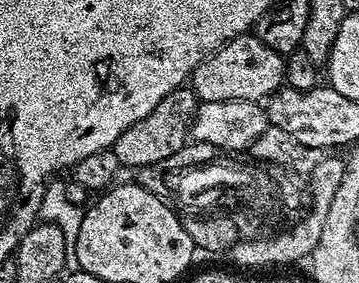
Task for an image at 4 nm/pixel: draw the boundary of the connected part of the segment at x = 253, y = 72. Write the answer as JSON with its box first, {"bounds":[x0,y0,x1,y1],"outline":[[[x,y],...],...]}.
{"bounds":[191,35,286,103],"outline":[[[256,35],[236,37],[209,57],[204,57],[201,60],[199,67],[195,67],[195,71],[191,75],[191,88],[198,102],[256,101],[261,103],[272,97],[278,89],[286,84],[285,62],[286,58],[282,54],[276,53],[271,47],[267,47],[267,43],[260,41]]]}

